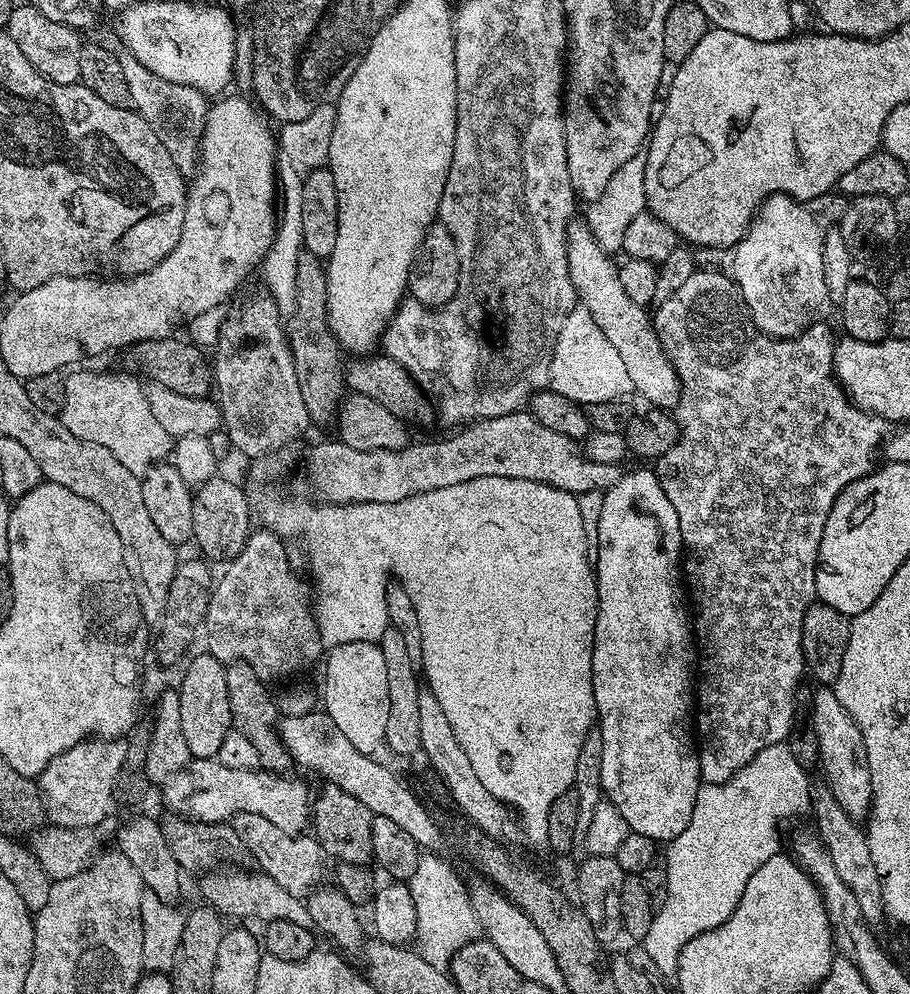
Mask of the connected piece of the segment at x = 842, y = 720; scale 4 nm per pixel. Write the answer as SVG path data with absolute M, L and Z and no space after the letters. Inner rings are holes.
M828 686L817 687L812 696L812 732L816 735L816 748L820 751L820 768L824 771L826 787L838 798L838 806L858 822L867 817L872 806L872 783L870 782L870 762L866 758L866 742L862 742L862 730L856 719L838 702L835 691Z

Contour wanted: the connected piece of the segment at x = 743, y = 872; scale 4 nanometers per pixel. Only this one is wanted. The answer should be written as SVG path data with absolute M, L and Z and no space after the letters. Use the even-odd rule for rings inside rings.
M775 744L768 746L757 754L751 762L747 763L736 775L732 775L724 783L701 785L698 792L698 798L695 799L694 814L690 818L690 826L686 826L686 830L682 830L680 836L675 836L667 845L668 848L668 889L664 892L664 905L662 903L655 909L653 925L650 926L649 933L646 934L642 941L642 947L646 950L646 954L650 954L650 959L654 961L654 966L658 966L658 970L666 978L675 977L678 970L678 954L682 950L682 946L686 946L686 942L690 942L690 938L694 938L698 934L702 934L706 930L714 930L718 926L722 926L722 922L726 922L726 918L730 918L730 914L734 914L734 910L738 906L738 902L742 898L742 890L746 890L746 882L750 882L750 878L754 871L758 870L762 863L769 860L773 855L779 853L780 834L778 828L780 822L788 820L803 811L806 812L811 805L811 783L804 777L804 770L796 764L795 756L790 752L789 745Z

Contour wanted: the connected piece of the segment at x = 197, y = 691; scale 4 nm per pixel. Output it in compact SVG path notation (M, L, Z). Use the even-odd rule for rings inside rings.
M207 654L194 656L187 661L188 669L185 670L184 677L178 685L178 714L182 714L182 734L186 738L186 747L190 749L192 760L210 760L218 754L222 738L226 738L226 734L233 731L230 693L226 691L224 673L226 664L225 661Z

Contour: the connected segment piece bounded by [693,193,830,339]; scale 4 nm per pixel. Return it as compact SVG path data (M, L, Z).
M776 193L768 196L760 205L751 227L734 246L696 248L693 251L697 267L718 271L739 286L752 321L760 332L776 339L799 335L821 317L820 312L830 302L822 260L823 235L814 230L814 220L805 208L807 207L801 201L788 195Z

